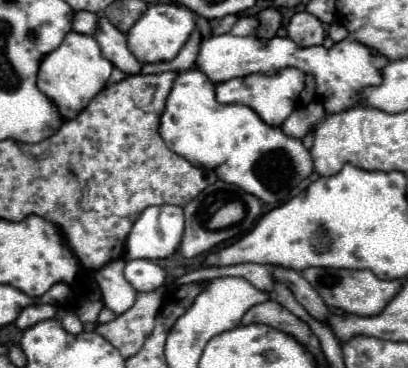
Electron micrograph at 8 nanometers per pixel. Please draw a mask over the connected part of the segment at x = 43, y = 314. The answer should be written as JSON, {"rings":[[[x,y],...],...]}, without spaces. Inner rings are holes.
{"rings":[[[40,303],[40,305],[28,305],[20,311],[20,315],[16,317],[16,327],[18,329],[28,329],[30,325],[38,323],[38,321],[44,321],[44,319],[52,319],[56,317],[56,307],[54,305],[48,305],[48,303]]]}

